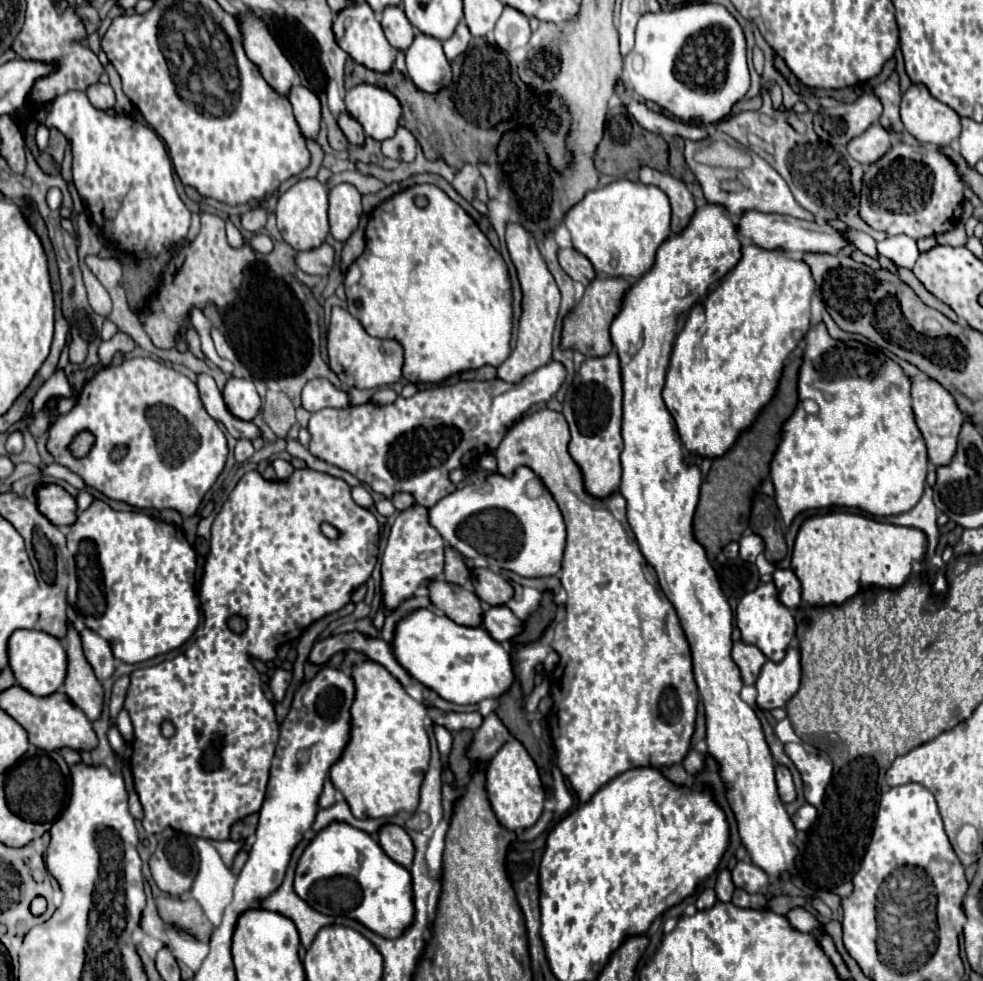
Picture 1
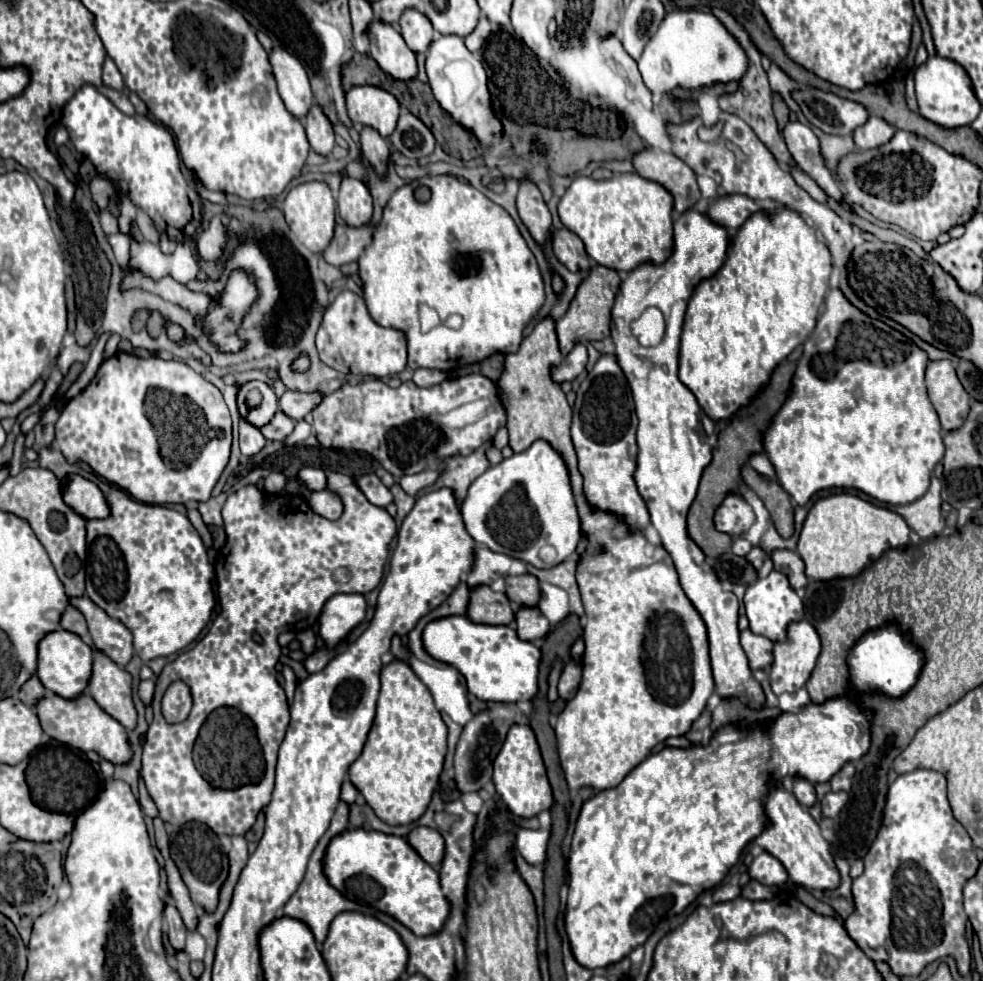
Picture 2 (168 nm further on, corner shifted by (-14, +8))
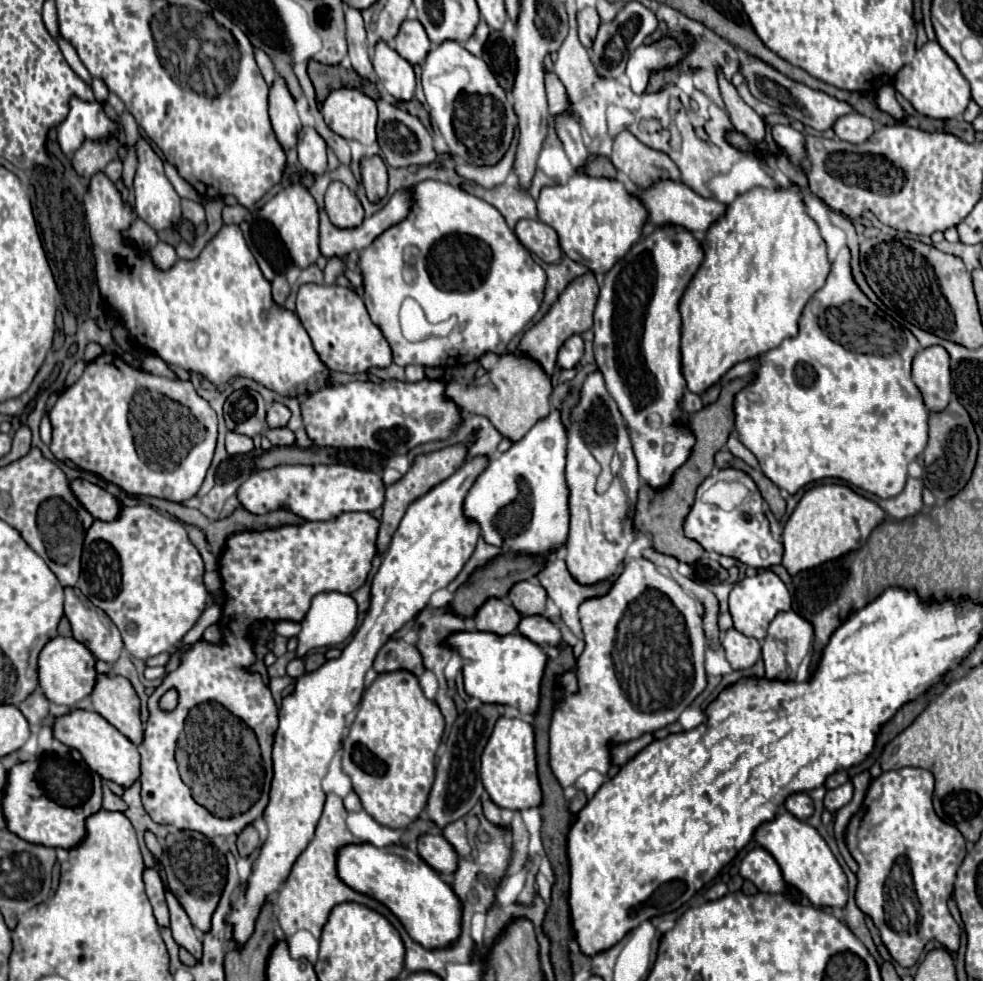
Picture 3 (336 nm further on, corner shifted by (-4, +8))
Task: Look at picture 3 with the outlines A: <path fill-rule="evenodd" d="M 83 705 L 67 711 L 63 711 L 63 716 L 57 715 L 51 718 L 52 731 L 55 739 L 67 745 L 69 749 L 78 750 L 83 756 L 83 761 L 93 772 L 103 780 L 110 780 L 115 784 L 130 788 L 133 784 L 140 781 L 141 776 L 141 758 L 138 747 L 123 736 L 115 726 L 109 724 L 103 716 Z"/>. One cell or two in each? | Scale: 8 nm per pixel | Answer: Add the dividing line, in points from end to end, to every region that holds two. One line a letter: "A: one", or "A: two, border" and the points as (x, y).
A: one

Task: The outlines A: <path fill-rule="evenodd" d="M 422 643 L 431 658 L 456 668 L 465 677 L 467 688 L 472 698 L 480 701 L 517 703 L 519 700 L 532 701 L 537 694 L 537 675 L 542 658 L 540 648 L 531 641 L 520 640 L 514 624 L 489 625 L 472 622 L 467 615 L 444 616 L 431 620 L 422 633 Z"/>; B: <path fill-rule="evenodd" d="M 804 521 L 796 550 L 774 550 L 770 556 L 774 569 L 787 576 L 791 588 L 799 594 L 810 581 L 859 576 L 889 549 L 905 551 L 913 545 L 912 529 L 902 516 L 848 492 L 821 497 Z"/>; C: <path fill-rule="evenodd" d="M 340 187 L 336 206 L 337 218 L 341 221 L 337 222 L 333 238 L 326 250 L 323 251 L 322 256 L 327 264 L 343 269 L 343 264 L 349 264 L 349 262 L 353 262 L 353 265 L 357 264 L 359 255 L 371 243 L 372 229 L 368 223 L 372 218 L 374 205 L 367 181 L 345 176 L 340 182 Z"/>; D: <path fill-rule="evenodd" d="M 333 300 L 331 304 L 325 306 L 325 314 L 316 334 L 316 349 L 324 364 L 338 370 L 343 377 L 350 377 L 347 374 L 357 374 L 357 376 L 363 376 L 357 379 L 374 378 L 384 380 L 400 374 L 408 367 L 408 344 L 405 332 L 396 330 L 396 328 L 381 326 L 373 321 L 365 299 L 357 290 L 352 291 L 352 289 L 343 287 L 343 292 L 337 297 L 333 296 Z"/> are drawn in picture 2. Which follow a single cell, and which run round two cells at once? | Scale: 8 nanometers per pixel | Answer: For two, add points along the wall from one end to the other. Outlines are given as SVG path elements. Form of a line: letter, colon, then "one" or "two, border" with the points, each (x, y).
A: one
B: two, border (796, 550), (804, 564), (804, 573), (810, 580)
C: two, border (340, 221), (353, 227), (367, 225)
D: one

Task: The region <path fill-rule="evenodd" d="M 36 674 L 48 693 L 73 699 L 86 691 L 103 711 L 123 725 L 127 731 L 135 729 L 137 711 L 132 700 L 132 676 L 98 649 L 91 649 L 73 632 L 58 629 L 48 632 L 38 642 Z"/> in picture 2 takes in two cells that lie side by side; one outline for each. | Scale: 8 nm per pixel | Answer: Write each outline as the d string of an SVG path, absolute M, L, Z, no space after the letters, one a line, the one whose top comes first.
M63 629L48 632L38 642L37 677L48 693L73 699L86 691L91 677L93 652L94 650L73 632Z
M95 649L86 692L103 711L129 732L135 729L138 719L131 686L131 674L115 664L104 652Z

